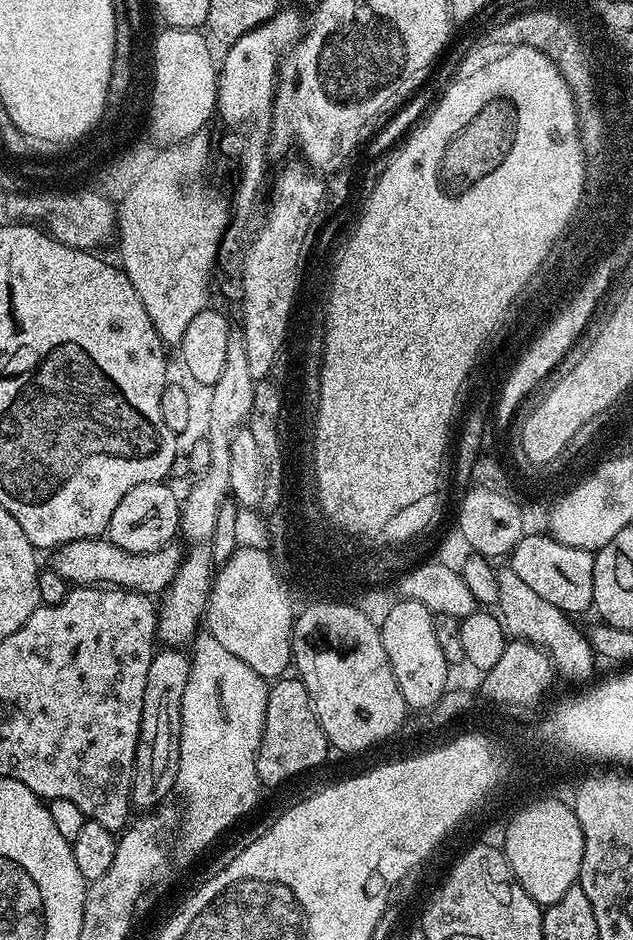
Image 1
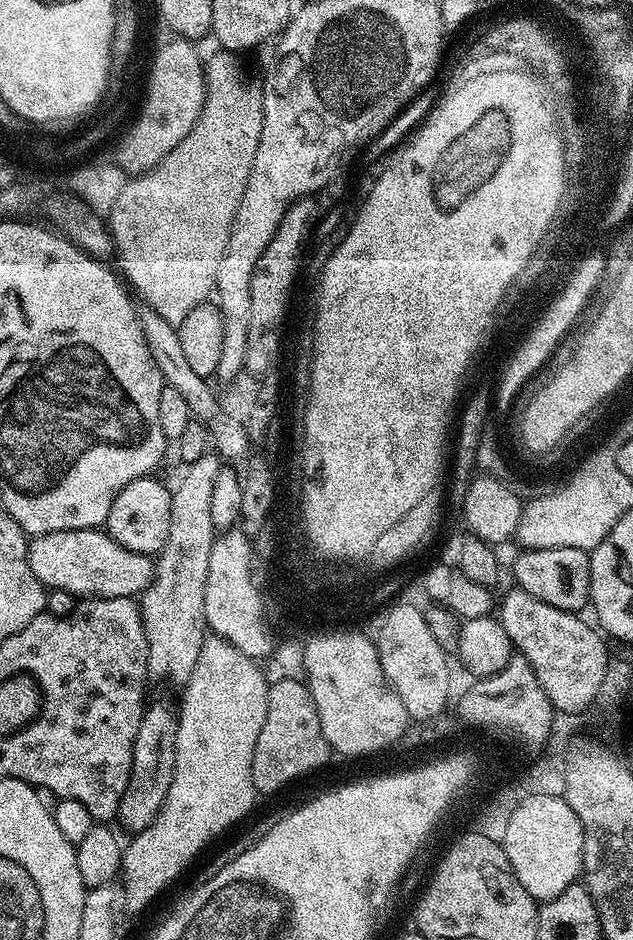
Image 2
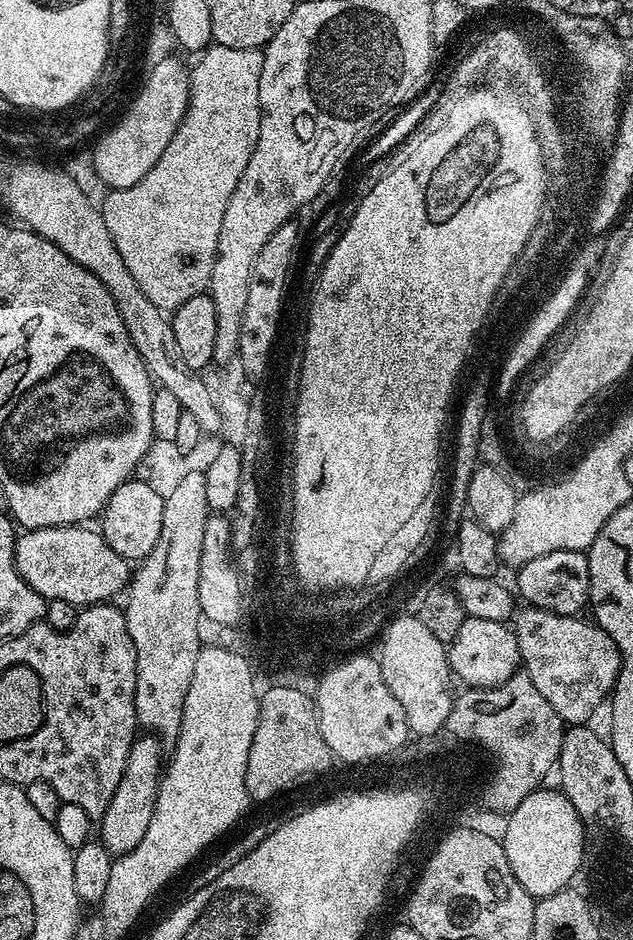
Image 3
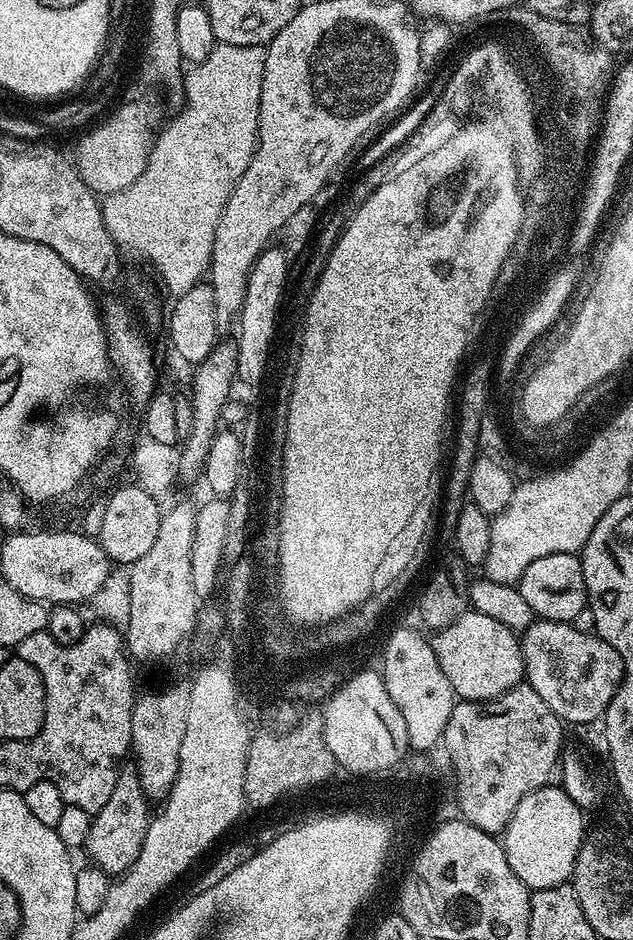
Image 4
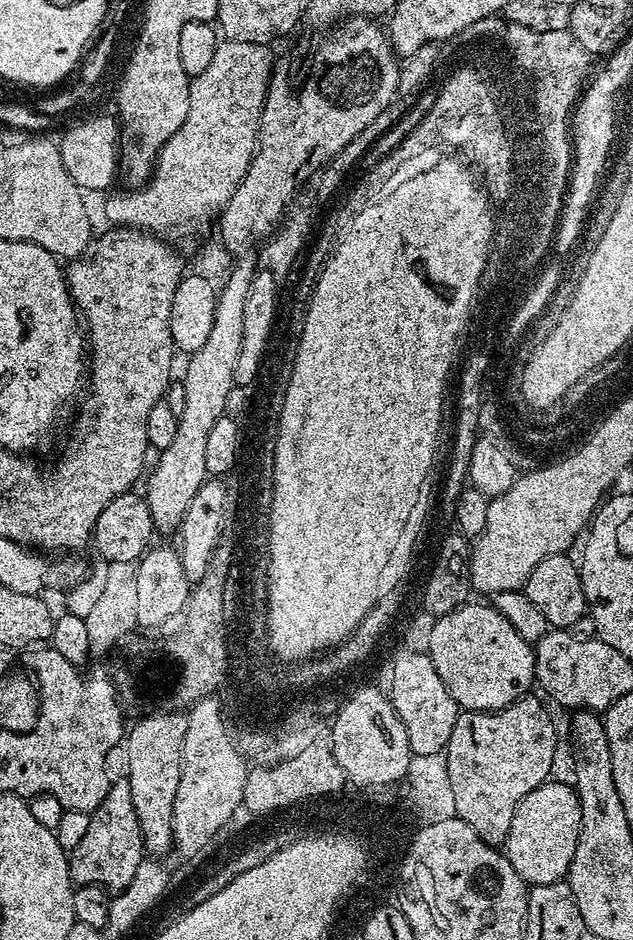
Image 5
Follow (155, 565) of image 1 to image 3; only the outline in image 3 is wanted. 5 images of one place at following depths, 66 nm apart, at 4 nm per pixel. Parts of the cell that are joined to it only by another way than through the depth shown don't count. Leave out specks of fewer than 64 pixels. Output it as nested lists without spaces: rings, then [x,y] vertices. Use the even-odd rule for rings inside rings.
[[[78,524],[21,531],[16,537],[16,568],[45,601],[61,600],[77,606],[111,601],[130,583],[129,561],[114,554],[97,529]]]

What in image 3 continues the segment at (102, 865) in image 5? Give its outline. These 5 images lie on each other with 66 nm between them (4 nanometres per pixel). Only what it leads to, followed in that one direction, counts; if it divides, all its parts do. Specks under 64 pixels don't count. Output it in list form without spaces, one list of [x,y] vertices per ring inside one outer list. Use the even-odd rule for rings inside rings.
[[[140,734],[130,746],[130,754],[126,758],[126,766],[122,770],[122,782],[118,782],[118,790],[114,790],[114,798],[110,798],[110,806],[106,806],[106,814],[98,821],[98,840],[106,846],[106,850],[112,853],[113,857],[125,856],[130,850],[134,850],[134,846],[138,846],[138,842],[142,842],[143,836],[146,834],[147,828],[150,826],[150,818],[154,815],[154,806],[156,805],[156,794],[162,779],[162,760],[160,764],[160,755],[163,754],[165,745],[162,743],[159,736],[155,734]]]

